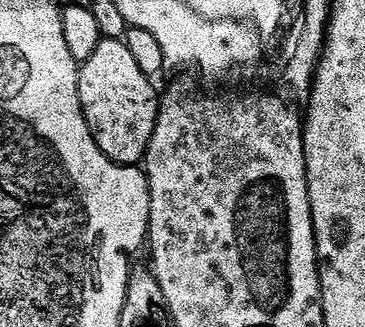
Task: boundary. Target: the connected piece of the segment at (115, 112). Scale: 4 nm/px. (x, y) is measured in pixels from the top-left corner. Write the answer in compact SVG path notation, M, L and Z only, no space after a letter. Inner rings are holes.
M103 38L96 45L96 53L88 57L78 68L78 92L84 117L88 121L88 129L96 141L96 145L113 163L121 167L139 166L146 158L146 150L152 141L152 133L156 129L158 108L160 106L160 91L154 88L155 80L140 69L133 59L128 45L122 39Z

